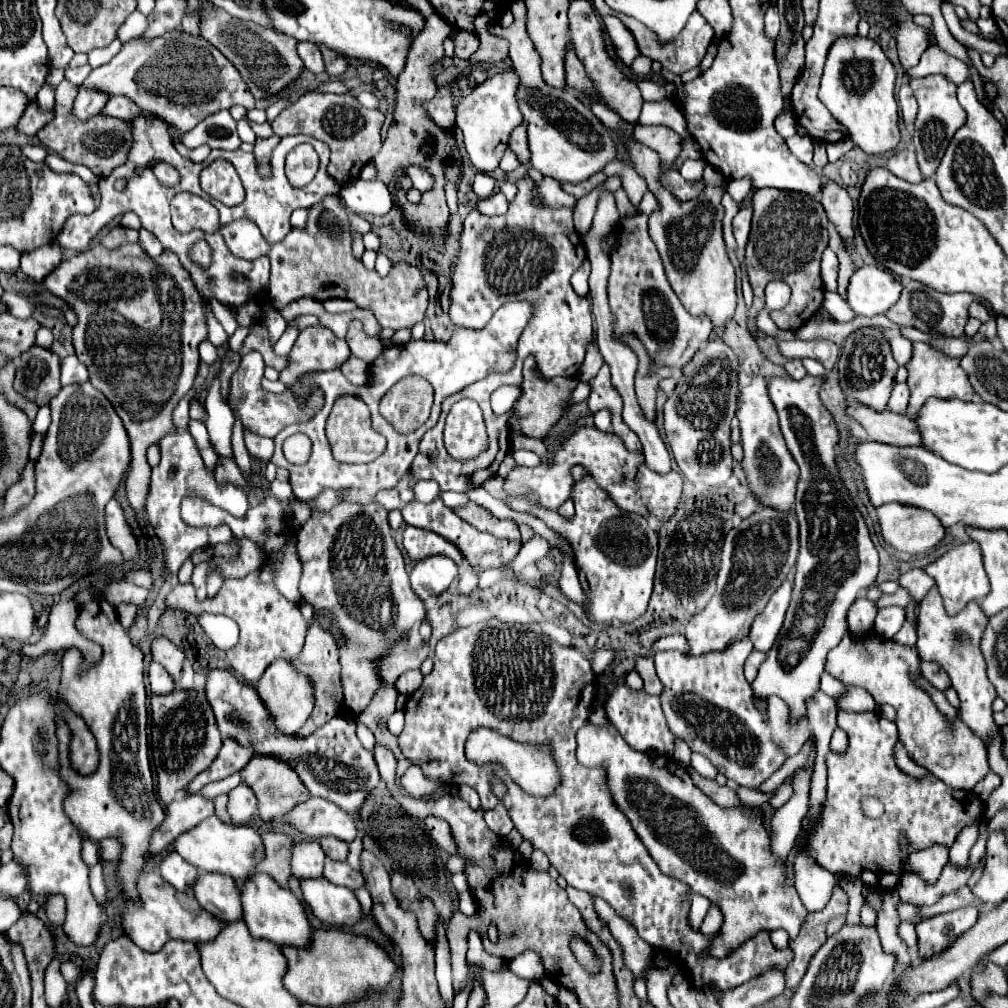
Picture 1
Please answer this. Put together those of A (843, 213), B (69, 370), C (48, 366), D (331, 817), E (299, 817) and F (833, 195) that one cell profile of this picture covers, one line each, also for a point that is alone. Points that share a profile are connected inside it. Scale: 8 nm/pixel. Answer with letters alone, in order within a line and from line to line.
A F
B
C
D E

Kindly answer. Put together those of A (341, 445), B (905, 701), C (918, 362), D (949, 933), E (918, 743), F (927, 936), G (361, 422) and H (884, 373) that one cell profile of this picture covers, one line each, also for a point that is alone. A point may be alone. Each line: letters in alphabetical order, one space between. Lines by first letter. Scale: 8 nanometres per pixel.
A G
B E
C
D F
H

